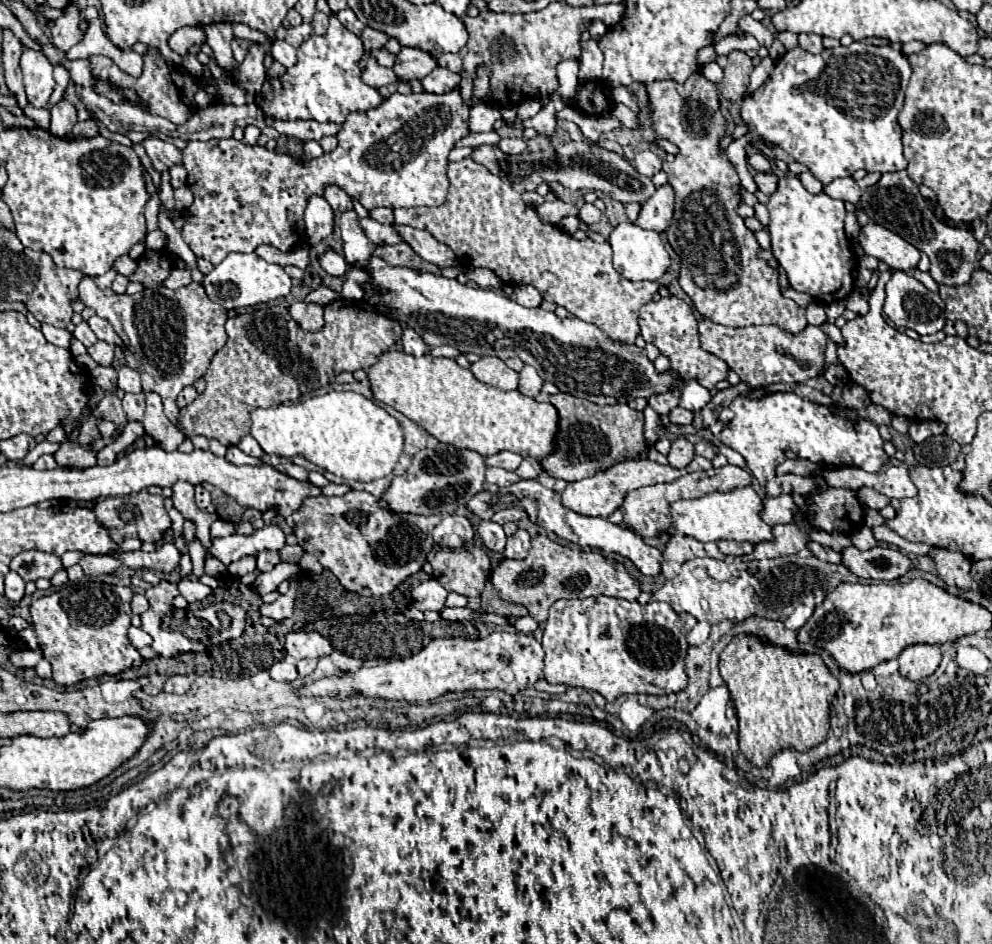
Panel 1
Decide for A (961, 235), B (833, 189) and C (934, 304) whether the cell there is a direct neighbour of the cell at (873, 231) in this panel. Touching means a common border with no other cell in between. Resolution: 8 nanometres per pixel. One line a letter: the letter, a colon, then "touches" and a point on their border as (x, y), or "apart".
A: touches (896, 233)
B: apart
C: touches (900, 270)

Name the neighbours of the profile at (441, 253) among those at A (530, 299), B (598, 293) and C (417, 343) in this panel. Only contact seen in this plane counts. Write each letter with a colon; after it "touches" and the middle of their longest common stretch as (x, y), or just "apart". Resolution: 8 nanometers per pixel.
A: apart
B: touches (431, 235)
C: apart

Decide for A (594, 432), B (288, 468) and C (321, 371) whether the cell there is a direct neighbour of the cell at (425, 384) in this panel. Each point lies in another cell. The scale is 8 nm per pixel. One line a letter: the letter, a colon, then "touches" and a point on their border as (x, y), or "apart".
A: touches (556, 430)
B: apart
C: touches (377, 359)

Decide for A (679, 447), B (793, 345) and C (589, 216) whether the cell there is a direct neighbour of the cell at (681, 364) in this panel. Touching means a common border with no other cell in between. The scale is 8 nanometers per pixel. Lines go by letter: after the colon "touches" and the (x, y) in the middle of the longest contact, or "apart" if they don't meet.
A: apart
B: touches (708, 351)
C: apart

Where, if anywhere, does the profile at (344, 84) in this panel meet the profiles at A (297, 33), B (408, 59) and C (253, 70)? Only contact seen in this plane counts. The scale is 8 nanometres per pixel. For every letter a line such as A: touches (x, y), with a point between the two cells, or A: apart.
A: touches (305, 40)
B: apart
C: touches (261, 86)

